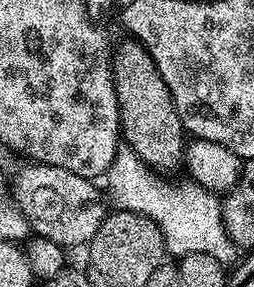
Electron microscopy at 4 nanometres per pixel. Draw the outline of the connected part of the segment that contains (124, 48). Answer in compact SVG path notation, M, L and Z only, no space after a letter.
M134 39L126 40L114 46L111 59L122 140L126 148L132 149L156 174L171 175L167 173L183 165L184 127L177 115L173 95L147 49Z

